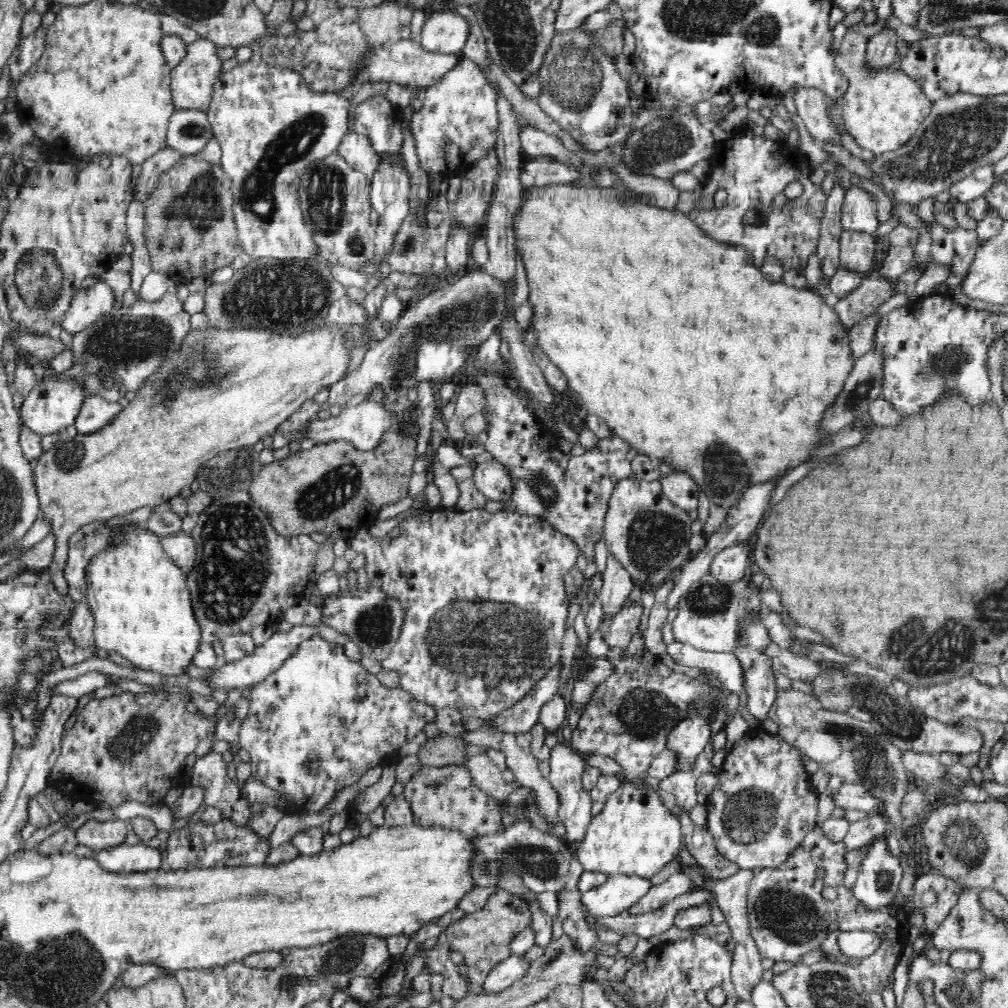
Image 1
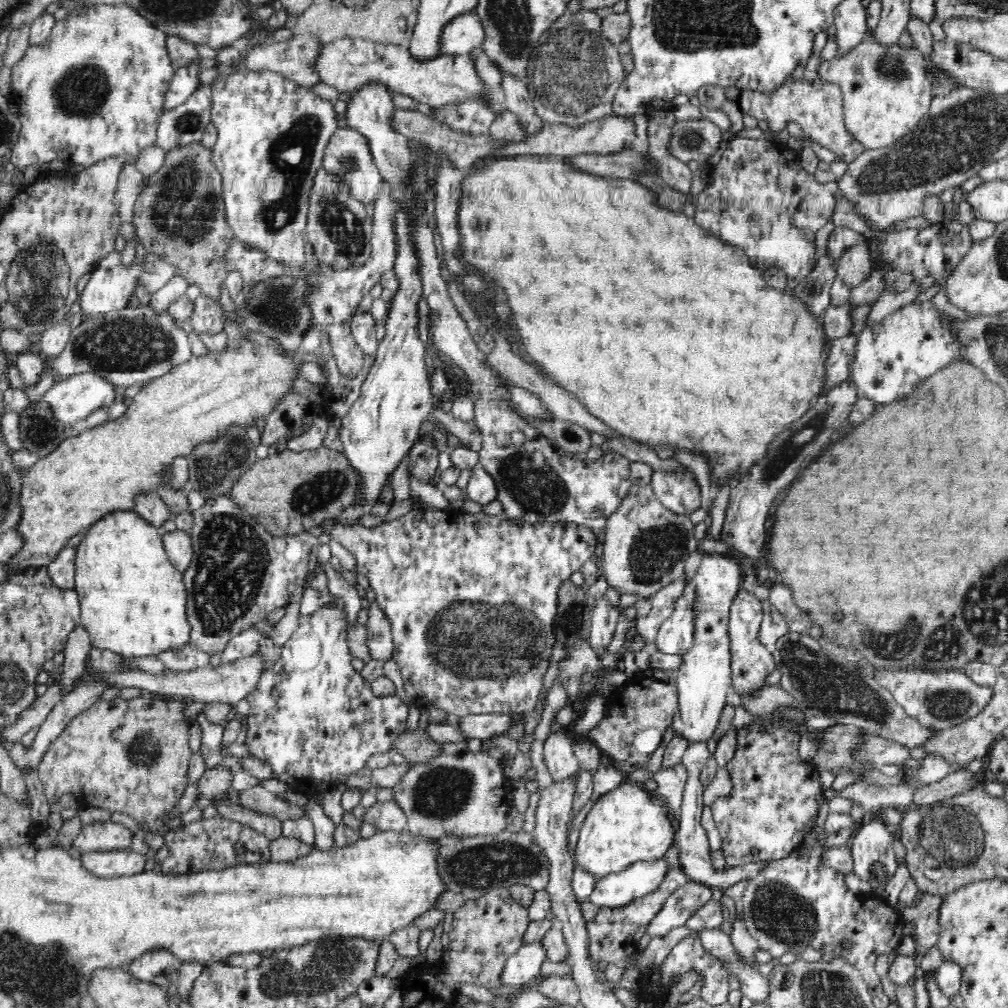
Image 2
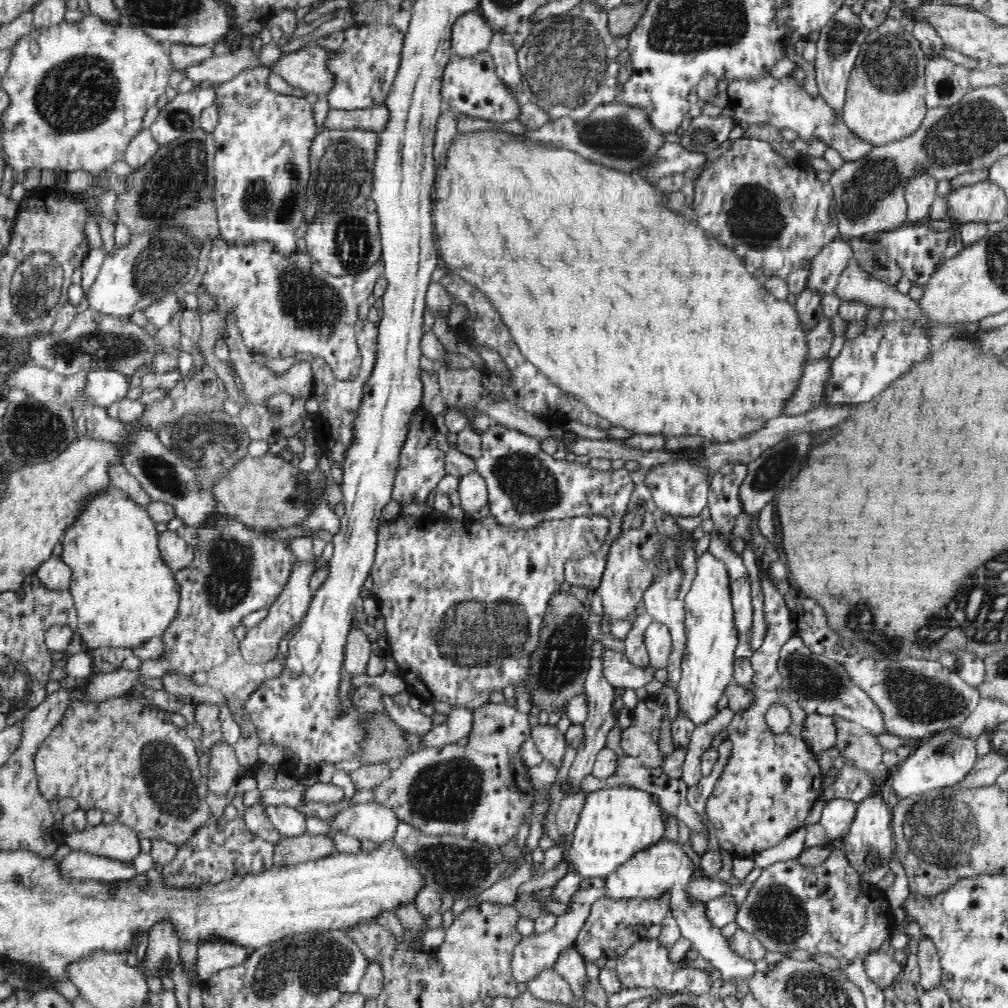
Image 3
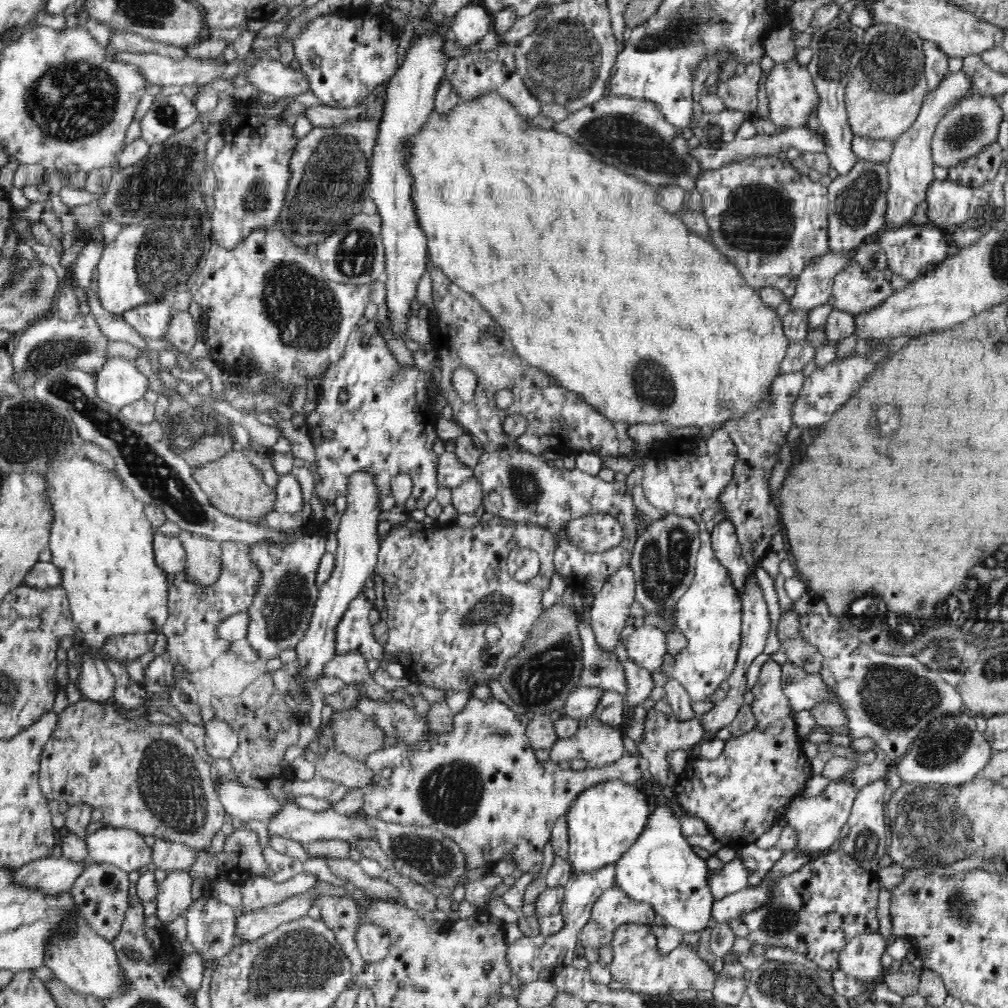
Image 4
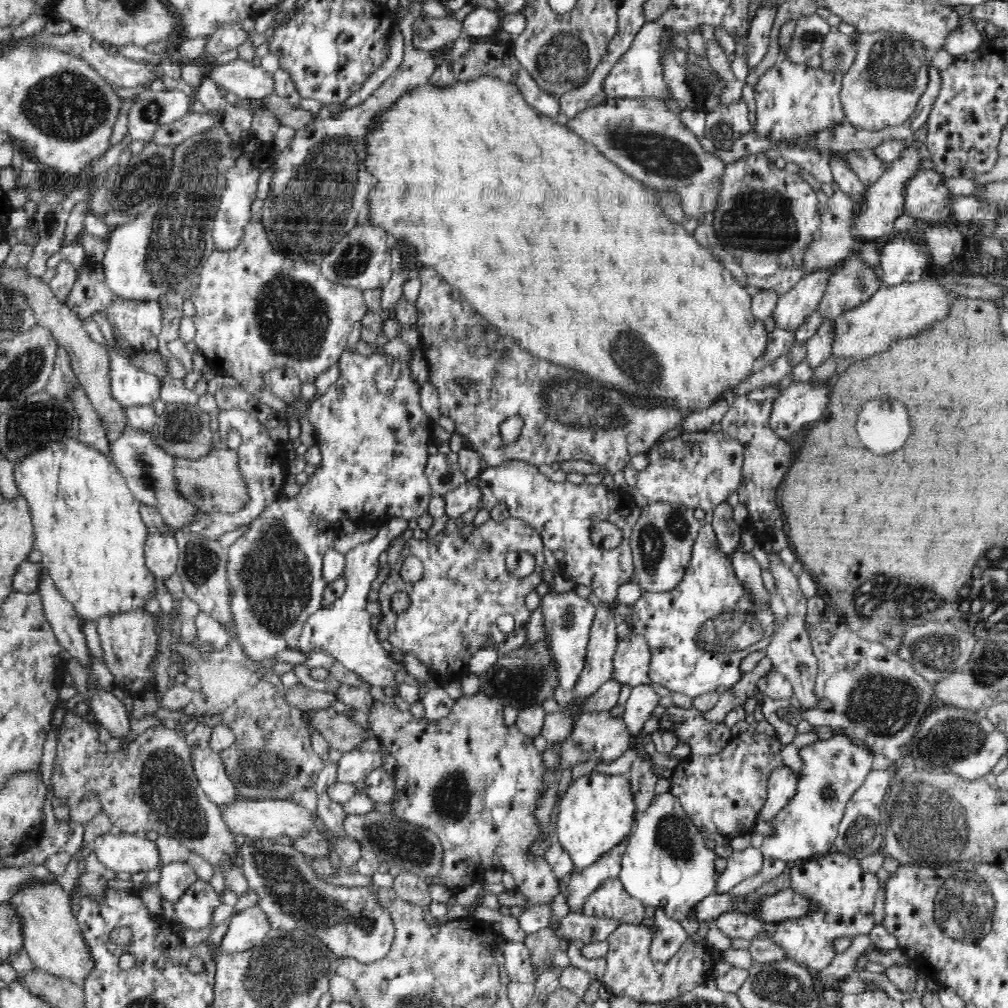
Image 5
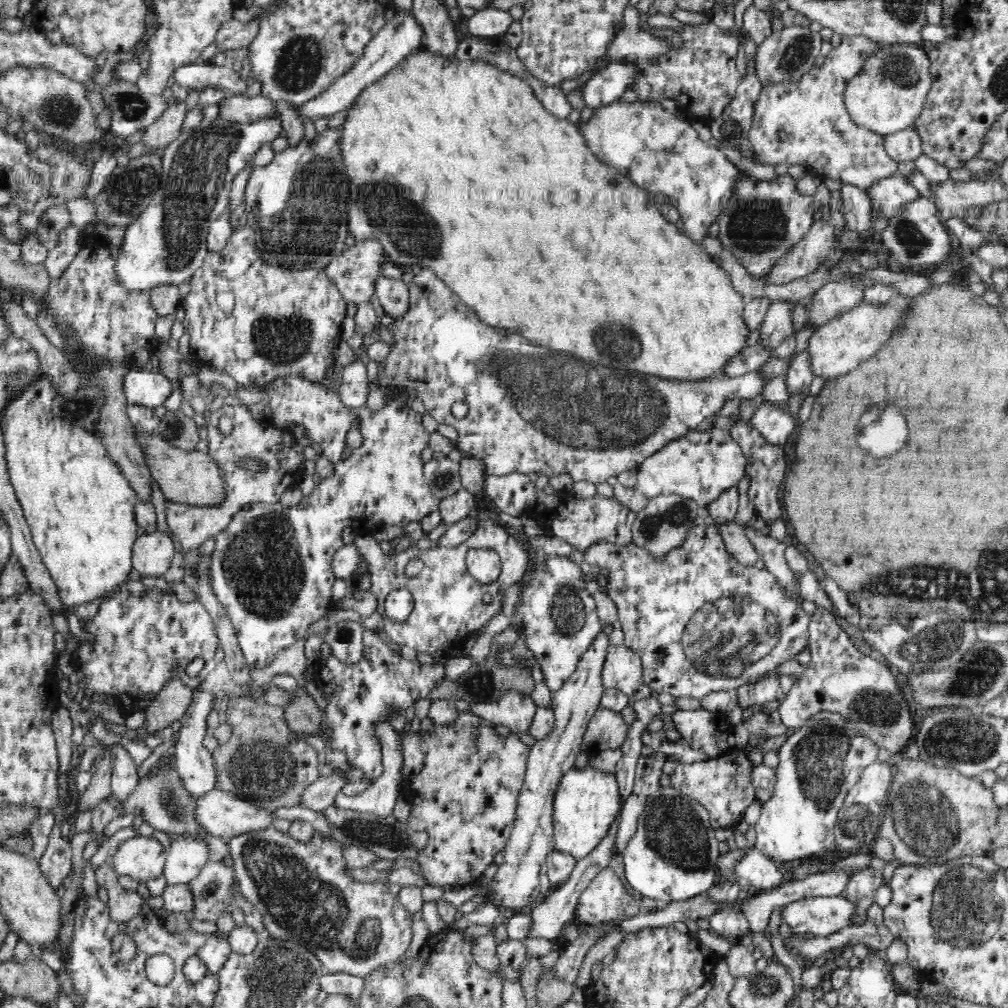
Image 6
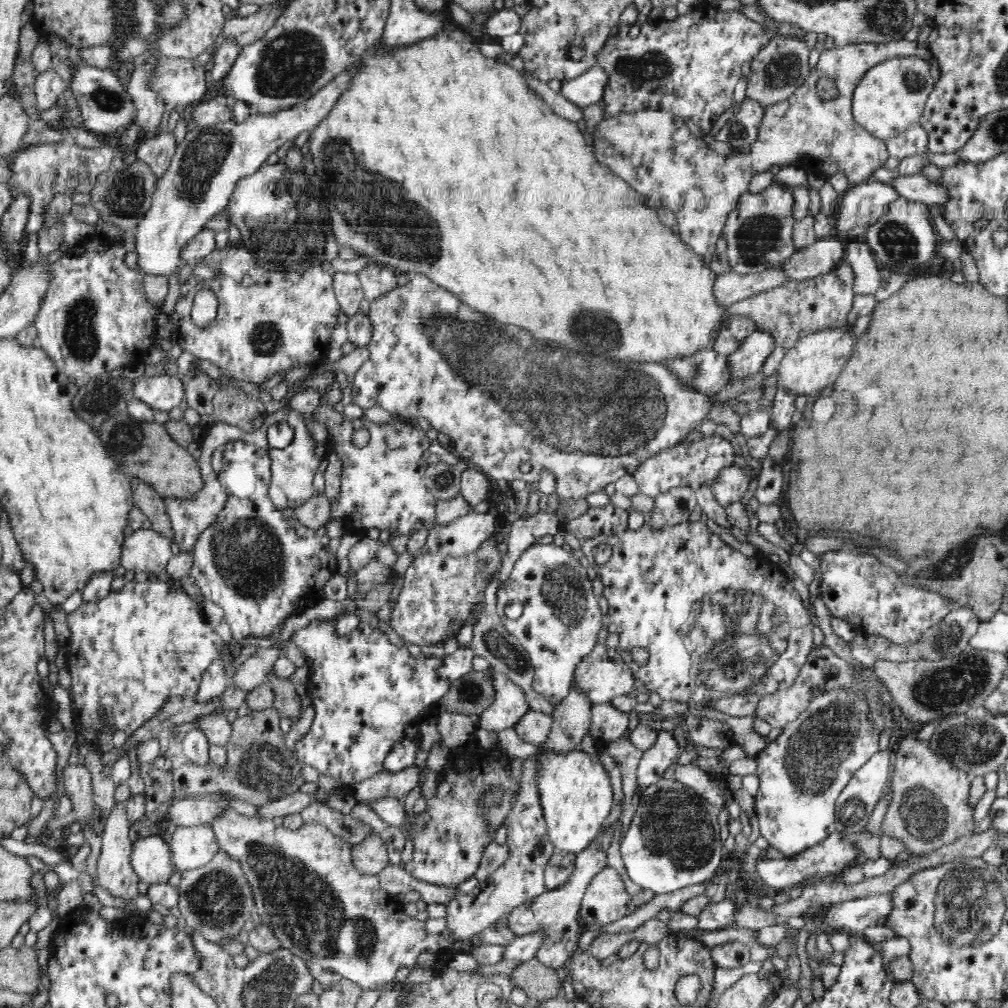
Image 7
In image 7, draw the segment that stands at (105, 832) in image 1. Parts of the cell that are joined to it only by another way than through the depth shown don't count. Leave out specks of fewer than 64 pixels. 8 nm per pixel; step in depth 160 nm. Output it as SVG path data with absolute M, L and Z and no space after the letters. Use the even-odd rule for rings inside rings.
M154 832L133 842L129 864L138 878L150 885L168 882L174 870L168 843Z

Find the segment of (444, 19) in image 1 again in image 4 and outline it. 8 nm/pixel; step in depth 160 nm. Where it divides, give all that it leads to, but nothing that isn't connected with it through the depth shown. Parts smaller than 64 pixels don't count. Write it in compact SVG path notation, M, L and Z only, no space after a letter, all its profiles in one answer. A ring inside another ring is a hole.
M469 5L456 14L451 32L452 42L462 49L476 50L480 40L493 31L493 18L486 8L480 5Z

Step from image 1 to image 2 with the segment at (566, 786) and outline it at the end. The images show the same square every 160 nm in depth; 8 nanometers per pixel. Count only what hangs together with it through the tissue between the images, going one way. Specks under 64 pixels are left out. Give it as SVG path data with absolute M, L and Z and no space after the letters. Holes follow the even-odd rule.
M564 729L552 732L544 742L544 761L555 784L577 778L581 772L580 762L574 754L571 738Z

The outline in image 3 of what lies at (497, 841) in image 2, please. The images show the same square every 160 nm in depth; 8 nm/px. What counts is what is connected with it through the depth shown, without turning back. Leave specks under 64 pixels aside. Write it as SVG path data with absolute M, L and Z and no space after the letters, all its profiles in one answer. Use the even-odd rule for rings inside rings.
M398 824L394 841L404 847L414 864L420 867L428 886L444 895L451 892L458 898L476 898L490 886L500 882L510 868L516 866L514 856L506 856L504 845L490 847L488 843L470 841L462 835L426 835L409 824Z

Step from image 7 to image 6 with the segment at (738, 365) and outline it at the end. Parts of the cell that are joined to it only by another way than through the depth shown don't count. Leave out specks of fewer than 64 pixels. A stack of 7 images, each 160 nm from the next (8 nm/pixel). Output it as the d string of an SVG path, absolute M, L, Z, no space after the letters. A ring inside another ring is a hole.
M776 301L767 310L764 322L760 326L760 341L764 345L776 348L794 332L795 301Z

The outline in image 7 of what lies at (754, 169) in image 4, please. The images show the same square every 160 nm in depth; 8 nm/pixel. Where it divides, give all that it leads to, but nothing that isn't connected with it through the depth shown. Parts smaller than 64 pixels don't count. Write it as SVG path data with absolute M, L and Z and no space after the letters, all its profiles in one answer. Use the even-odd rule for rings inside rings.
M772 184L754 194L744 191L738 206L728 214L721 236L727 244L727 256L731 270L740 274L754 274L775 267L790 258L794 250L794 199L789 188Z

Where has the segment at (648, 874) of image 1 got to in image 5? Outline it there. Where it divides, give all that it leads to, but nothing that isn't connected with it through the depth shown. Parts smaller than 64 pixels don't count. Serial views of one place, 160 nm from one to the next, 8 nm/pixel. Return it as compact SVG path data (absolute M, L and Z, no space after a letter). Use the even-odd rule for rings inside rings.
M593 772L576 778L561 796L555 839L570 853L576 870L586 869L632 834L637 815L638 805L628 775Z

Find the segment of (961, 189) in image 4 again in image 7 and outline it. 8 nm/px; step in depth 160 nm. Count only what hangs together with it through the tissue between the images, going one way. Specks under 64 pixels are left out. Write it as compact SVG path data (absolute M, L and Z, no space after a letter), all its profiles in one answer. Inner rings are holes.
M876 178L850 186L840 198L840 210L833 217L834 228L838 235L843 235L858 225L871 225L886 216L890 204L900 197L894 185Z

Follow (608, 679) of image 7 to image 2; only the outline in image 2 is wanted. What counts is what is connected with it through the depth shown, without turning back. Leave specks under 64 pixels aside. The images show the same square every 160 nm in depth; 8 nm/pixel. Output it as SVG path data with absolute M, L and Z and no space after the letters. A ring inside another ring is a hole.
M693 582L686 584L684 596L678 599L676 608L662 624L655 640L657 650L665 653L684 654L694 646L696 612L696 585Z

